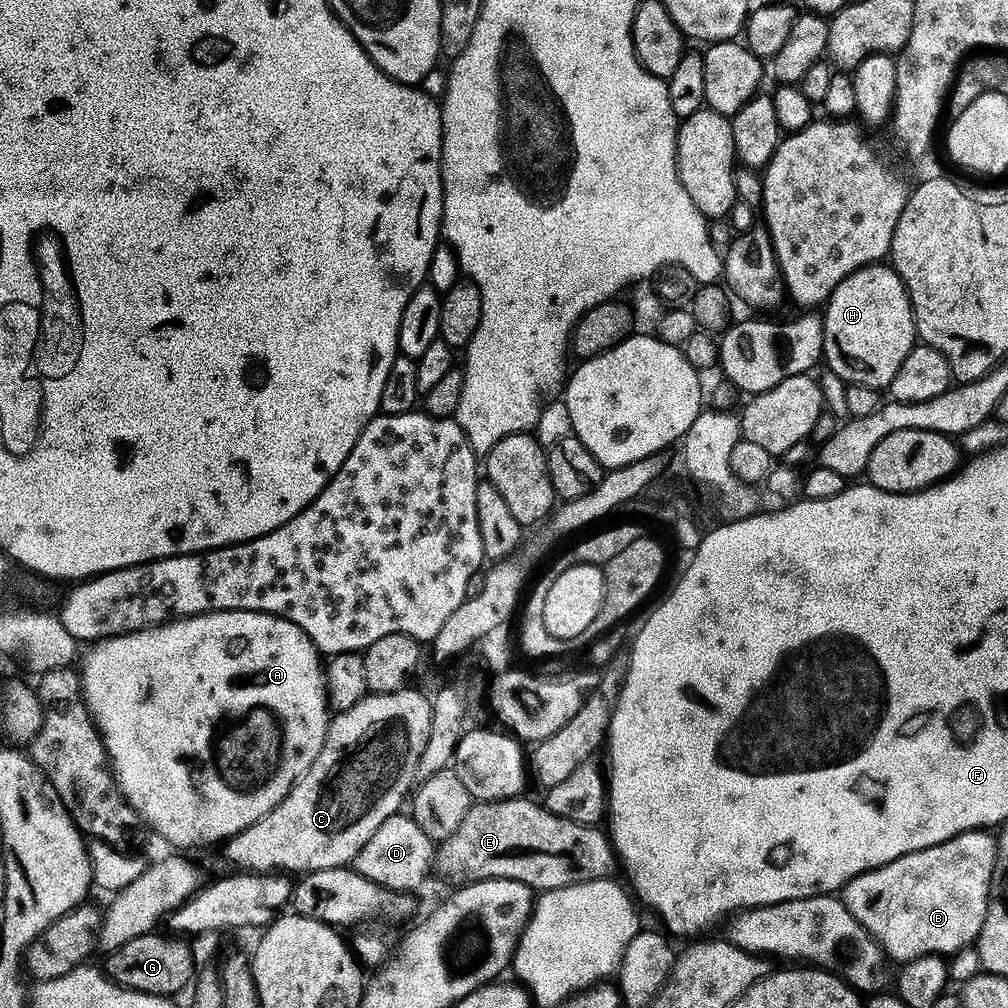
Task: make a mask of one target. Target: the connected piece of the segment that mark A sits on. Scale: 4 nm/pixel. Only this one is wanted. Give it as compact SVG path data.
M215 612L189 620L174 620L160 628L148 628L145 632L129 636L101 640L91 645L87 652L82 669L84 700L104 740L115 781L139 819L144 824L148 823L162 839L169 840L176 847L173 849L204 848L207 844L220 846L255 823L262 822L291 794L296 784L300 783L302 774L309 772L318 754L322 754L330 723L326 664L312 639L301 628L294 626L294 622L261 612Z

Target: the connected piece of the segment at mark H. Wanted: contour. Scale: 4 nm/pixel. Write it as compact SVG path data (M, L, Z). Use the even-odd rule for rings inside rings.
M883 263L873 264L871 268L858 270L846 278L834 290L829 298L824 319L824 353L823 359L834 374L838 374L849 386L861 385L869 389L871 384L883 384L886 390L891 389L894 378L898 378L898 370L902 370L902 362L906 362L904 352L911 354L908 344L917 347L916 315L912 313L912 299L908 296L908 288L895 268Z

